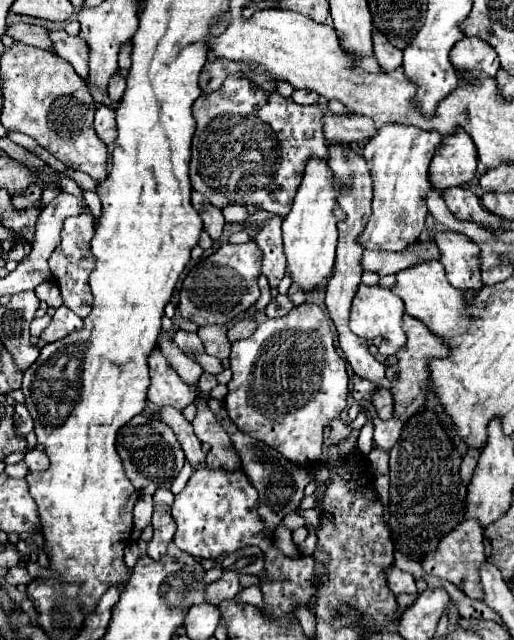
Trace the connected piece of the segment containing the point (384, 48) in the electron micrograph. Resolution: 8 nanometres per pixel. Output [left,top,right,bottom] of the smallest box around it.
[373,28,403,72]

